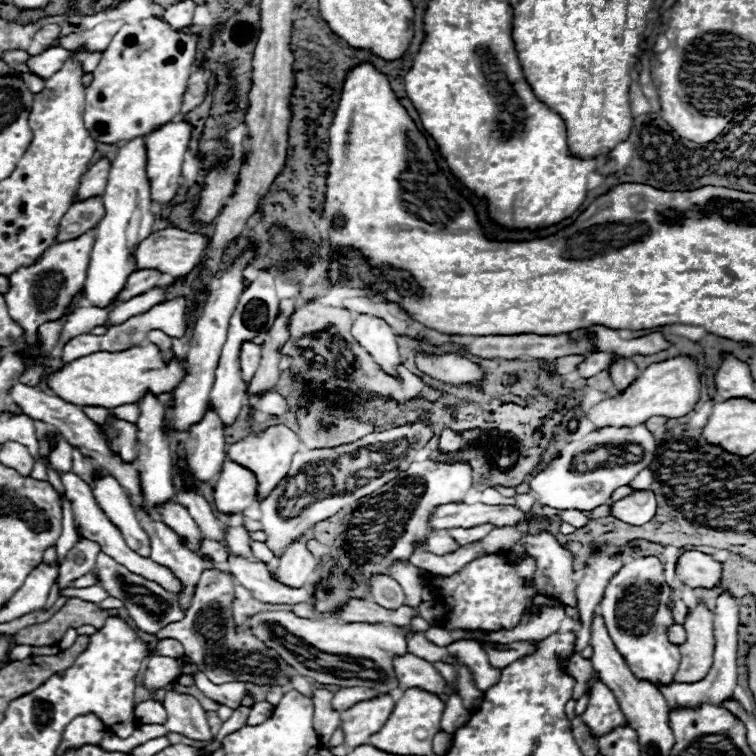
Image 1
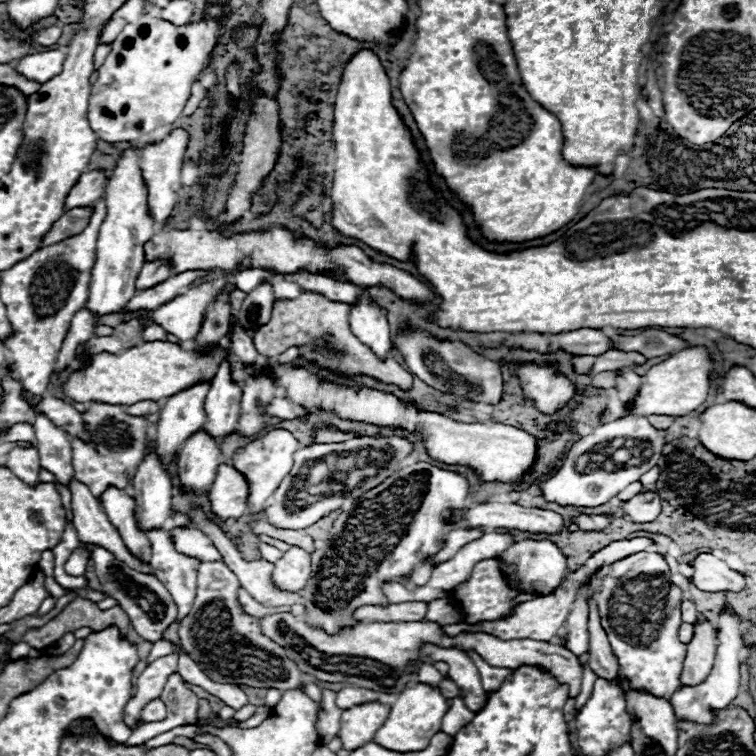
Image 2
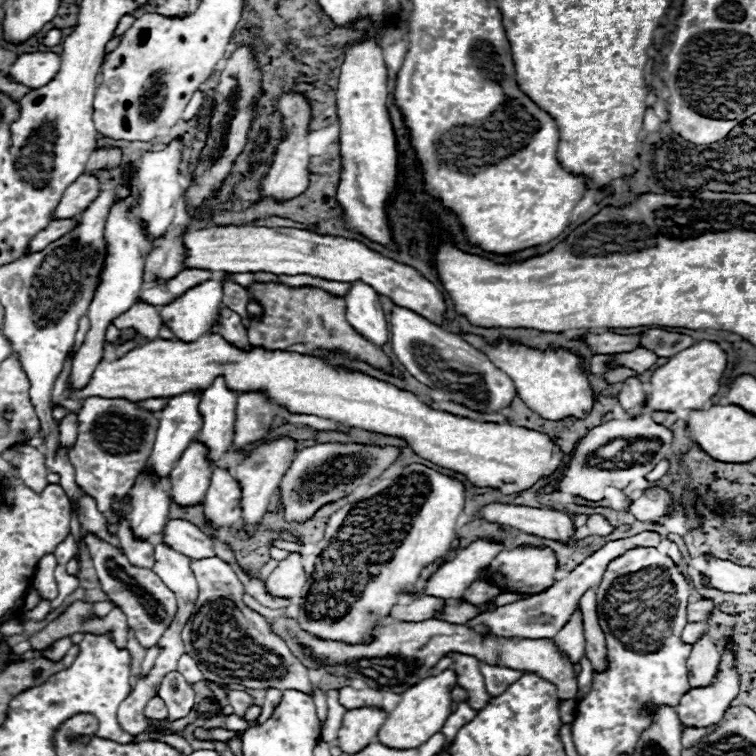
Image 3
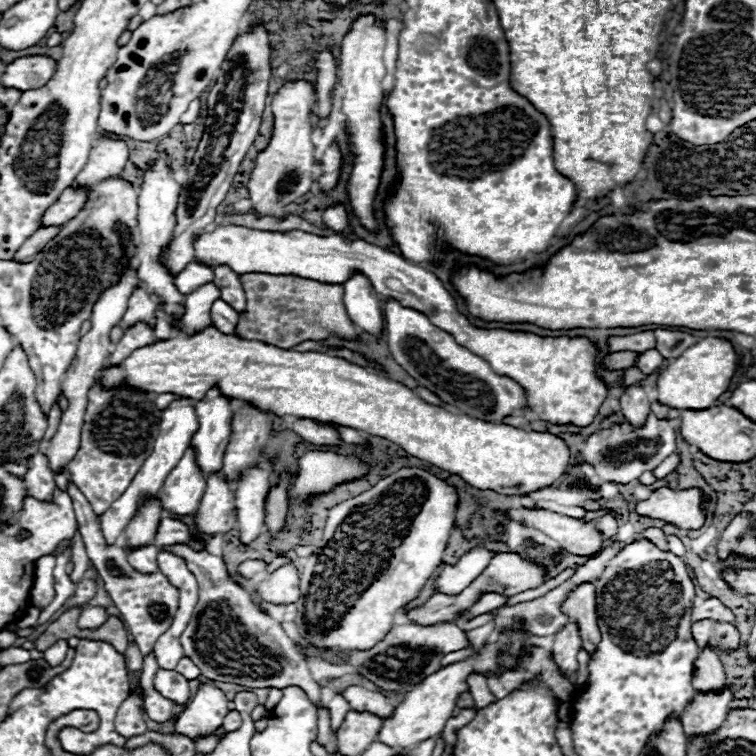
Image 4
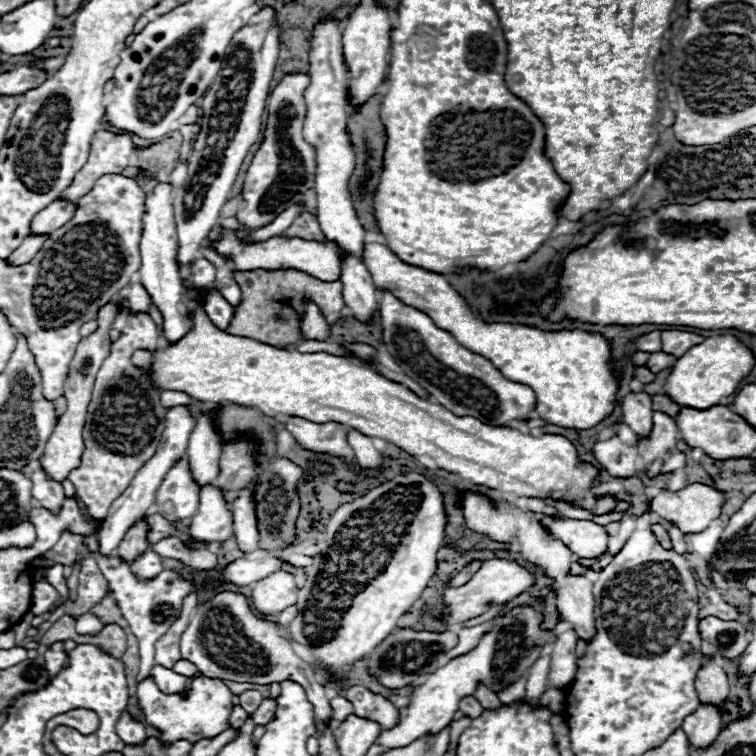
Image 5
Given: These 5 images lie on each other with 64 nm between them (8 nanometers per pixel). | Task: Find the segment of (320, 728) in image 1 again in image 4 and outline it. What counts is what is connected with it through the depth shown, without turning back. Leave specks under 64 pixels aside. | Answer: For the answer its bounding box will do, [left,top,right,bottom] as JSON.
[328,694,350,730]

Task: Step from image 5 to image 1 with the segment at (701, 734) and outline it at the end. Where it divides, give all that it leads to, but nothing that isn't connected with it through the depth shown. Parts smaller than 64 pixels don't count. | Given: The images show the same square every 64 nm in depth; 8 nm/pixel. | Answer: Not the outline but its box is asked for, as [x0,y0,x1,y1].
[660,592,738,706]

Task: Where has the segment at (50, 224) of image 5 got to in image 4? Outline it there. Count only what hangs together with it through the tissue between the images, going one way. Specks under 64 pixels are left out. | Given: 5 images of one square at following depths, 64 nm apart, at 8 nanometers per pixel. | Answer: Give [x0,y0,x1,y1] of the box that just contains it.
[42,188,90,226]

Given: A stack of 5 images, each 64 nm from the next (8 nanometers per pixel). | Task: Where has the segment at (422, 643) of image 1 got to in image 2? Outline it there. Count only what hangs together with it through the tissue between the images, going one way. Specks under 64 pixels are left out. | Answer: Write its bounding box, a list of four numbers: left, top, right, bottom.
[420,644,486,712]

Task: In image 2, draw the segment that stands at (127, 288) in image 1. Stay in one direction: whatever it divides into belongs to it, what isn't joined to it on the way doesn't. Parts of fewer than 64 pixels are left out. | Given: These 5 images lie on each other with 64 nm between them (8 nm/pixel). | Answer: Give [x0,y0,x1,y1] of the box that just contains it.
[136,264,172,290]

